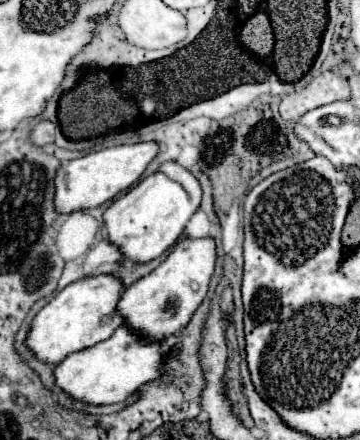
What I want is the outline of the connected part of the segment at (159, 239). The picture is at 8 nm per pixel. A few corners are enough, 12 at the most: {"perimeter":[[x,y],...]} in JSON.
{"perimeter":[[168,161],[104,211],[126,261],[176,245],[202,187]]}

